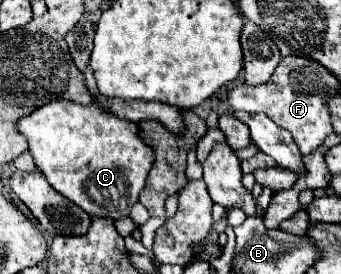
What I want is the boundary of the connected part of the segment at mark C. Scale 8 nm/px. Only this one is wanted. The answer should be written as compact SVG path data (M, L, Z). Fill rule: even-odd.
M50 101L48 105L36 109L28 117L22 117L18 121L18 129L28 137L30 153L34 157L36 167L42 169L44 177L58 193L68 197L86 213L96 217L110 217L114 221L126 217L132 205L138 201L138 193L144 187L144 181L156 157L152 147L146 145L140 137L140 127L136 123L108 113L106 109L98 107L98 103L88 107L72 101Z

